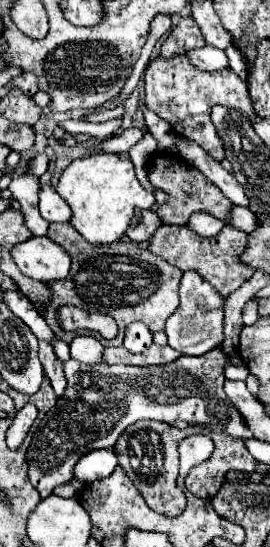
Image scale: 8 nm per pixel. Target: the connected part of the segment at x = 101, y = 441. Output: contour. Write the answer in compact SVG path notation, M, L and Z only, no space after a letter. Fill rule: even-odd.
M215 348L203 356L179 356L171 364L163 366L107 366L107 364L81 364L73 358L65 362L65 376L67 376L67 390L63 398L57 400L57 404L39 420L39 426L33 432L31 448L27 452L29 458L29 480L37 488L39 496L45 498L53 492L55 486L67 484L73 478L73 466L77 460L91 450L111 448L115 446L119 434L133 422L139 420L159 420L167 422L175 428L187 428L187 426L209 426L211 430L225 432L235 438L253 438L247 422L239 414L239 410L227 400L223 392L225 382L225 364L231 360L229 354L223 354L221 348Z

